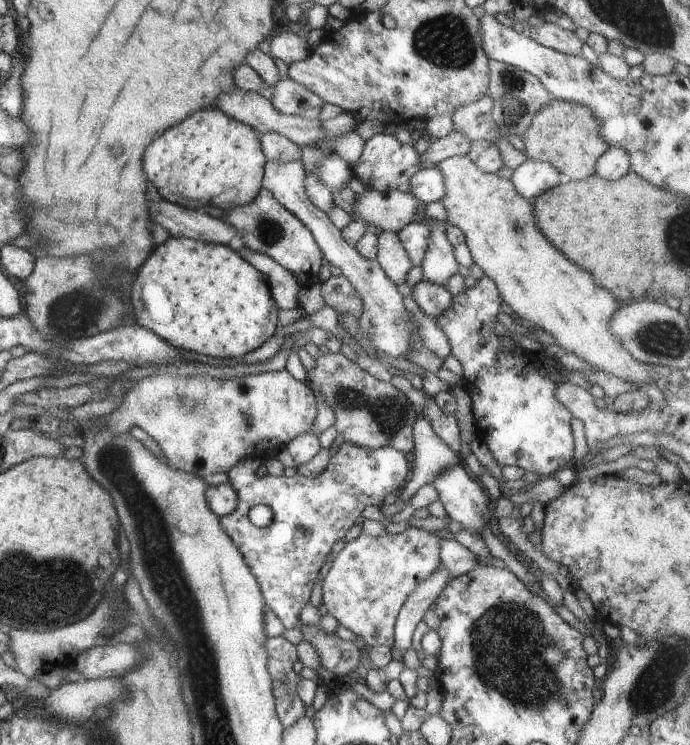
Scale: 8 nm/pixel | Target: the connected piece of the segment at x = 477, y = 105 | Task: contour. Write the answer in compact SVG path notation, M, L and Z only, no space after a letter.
M488 93L476 102L460 106L451 116L455 130L471 141L495 142L502 139L500 128L491 117L492 109L493 100Z

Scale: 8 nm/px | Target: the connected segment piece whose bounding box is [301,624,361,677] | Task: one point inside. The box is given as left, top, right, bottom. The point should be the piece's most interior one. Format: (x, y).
(341, 657)

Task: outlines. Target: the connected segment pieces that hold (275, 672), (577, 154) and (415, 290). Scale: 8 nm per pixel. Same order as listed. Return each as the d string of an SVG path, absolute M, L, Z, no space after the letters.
M282 635L270 636L266 642L268 650L268 672L272 677L272 690L276 703L276 714L283 728L290 728L306 716L307 706L296 692L300 674L292 669L296 646Z
M552 98L548 106L534 114L522 139L528 159L553 164L565 181L580 181L594 175L597 160L609 149L608 142L600 136L600 120L588 106Z
M422 279L412 287L410 296L427 316L437 318L442 312L450 310L453 295L444 286Z

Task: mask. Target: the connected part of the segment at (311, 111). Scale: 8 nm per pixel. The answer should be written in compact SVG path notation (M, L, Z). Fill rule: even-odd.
M289 76L280 79L274 86L272 106L285 115L299 116L306 120L316 120L325 102L310 89Z

